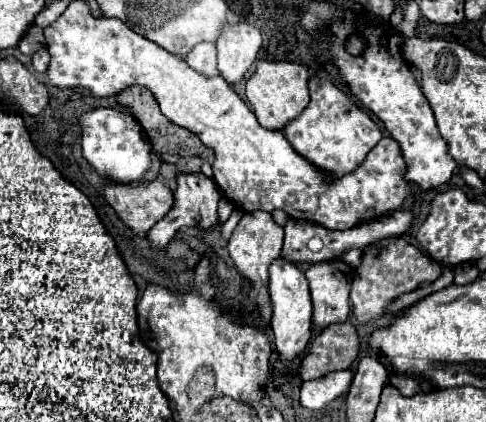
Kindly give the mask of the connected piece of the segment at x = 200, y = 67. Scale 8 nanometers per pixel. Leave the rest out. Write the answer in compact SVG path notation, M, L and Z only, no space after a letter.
M199 44L195 50L191 50L185 58L185 62L197 70L199 74L205 74L207 78L213 78L219 74L217 70L217 50L213 44Z

